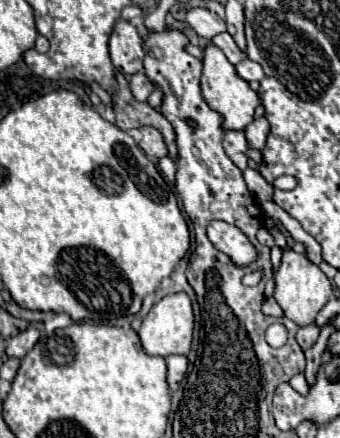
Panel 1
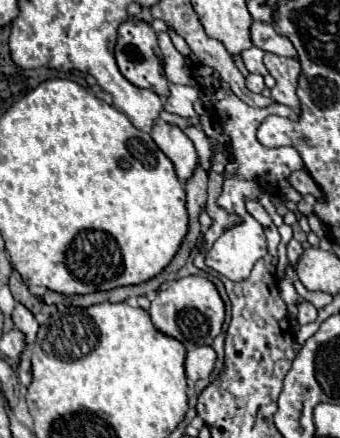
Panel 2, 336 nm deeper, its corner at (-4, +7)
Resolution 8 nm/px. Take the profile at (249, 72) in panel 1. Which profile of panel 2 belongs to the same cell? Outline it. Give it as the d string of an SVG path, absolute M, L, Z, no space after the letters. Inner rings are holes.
M265 54L265 66L269 74L275 78L277 86L271 90L271 98L275 98L279 104L287 104L289 108L295 108L299 112L299 98L295 94L297 80L301 74L301 64L293 58L283 58L277 54Z

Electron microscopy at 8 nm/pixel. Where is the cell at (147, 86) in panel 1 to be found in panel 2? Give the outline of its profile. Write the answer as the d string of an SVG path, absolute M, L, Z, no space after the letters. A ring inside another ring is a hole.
M171 84L169 88L171 88L171 94L165 100L165 110L179 116L195 116L193 100L201 96L201 90L193 86L181 86L181 84Z

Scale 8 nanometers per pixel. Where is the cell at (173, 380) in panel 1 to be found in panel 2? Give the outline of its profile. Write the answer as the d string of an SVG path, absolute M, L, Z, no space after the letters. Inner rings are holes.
M197 346L197 348L189 350L187 360L185 360L187 378L191 378L191 380L207 378L215 368L215 360L217 360L217 354L211 346Z

